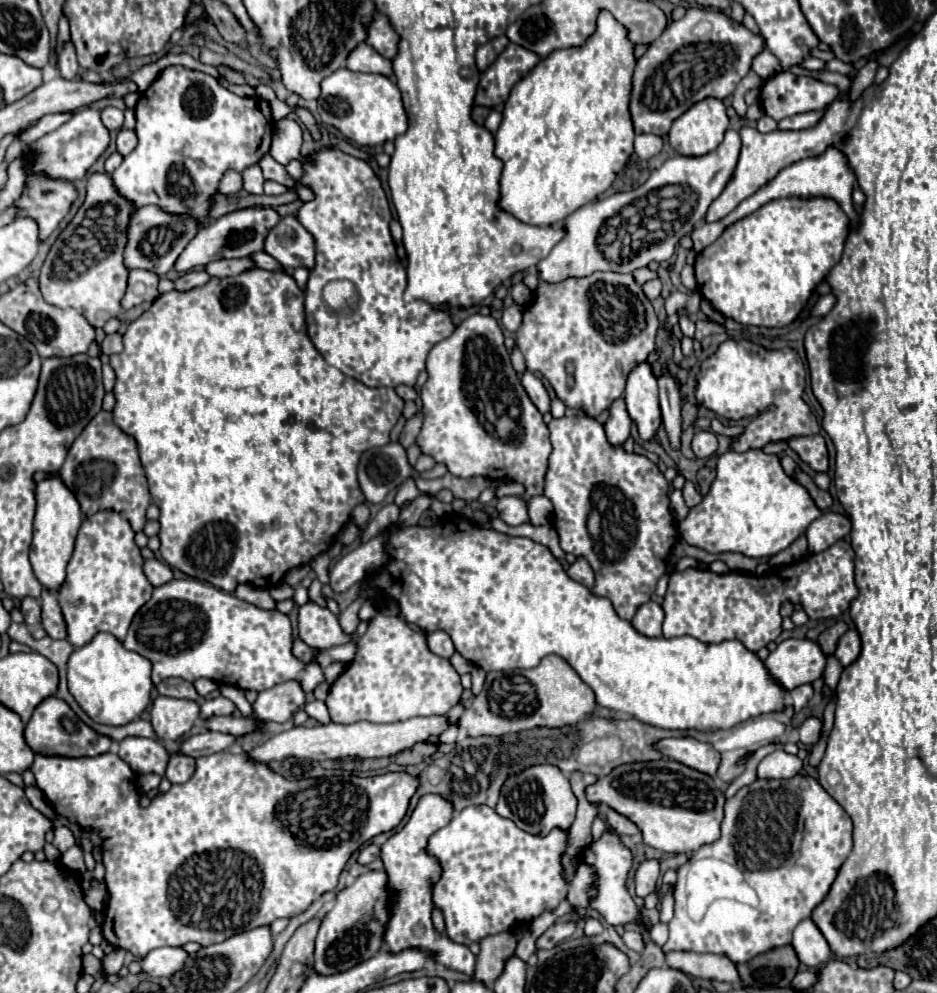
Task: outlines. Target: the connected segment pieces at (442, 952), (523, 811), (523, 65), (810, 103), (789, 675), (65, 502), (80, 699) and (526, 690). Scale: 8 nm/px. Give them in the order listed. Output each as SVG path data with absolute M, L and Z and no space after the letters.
M424 794L410 820L406 822L406 826L402 830L398 830L396 834L392 834L384 846L382 846L382 860L384 860L384 868L388 872L388 886L394 890L394 900L390 906L392 918L388 922L386 928L386 936L384 942L390 952L400 952L406 948L424 948L428 952L434 952L434 960L464 972L466 976L474 974L474 966L476 966L476 956L470 952L468 946L464 944L456 944L448 938L440 938L440 934L434 930L432 926L432 882L436 882L436 878L440 878L440 862L436 862L436 858L432 858L432 854L428 854L428 838L444 828L454 816L454 806L452 802L448 802L448 798L440 798L440 794Z
M550 764L532 766L514 778L508 778L502 786L502 794L496 806L496 812L504 818L510 818L518 828L530 834L548 834L554 828L568 830L576 814L576 796L572 794L568 778Z
M510 42L500 58L496 58L496 62L488 66L488 70L480 72L474 104L488 108L504 104L512 86L520 78L524 78L524 74L528 74L532 66L536 66L536 62L540 62L540 58L534 52Z
M780 72L766 80L760 92L764 112L774 120L782 120L794 114L824 110L838 96L838 88L824 84L810 76L796 76L792 72Z
M784 640L764 662L770 678L786 692L802 684L812 684L822 678L826 658L820 646L812 640Z
M58 476L38 482L36 502L38 502L38 508L36 508L36 518L34 518L34 540L30 546L30 564L34 568L38 582L46 590L58 592L66 578L66 564L72 558L76 534L84 520L84 514L74 494L60 482Z
M100 632L90 644L72 652L68 660L68 690L94 722L124 726L136 720L150 704L150 692L154 688L150 670L152 664L144 656L126 650L112 634Z
M550 654L536 668L530 670L508 670L508 672L490 672L484 684L484 690L474 698L472 706L464 710L458 728L464 728L468 736L504 736L514 732L524 732L536 726L560 728L582 722L596 708L594 692L588 684L580 680L574 668Z

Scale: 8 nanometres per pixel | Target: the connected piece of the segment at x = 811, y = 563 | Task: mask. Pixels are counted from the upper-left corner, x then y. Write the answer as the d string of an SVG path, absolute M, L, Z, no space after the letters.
M838 540L834 546L820 554L810 554L798 564L790 564L782 568L782 574L776 570L770 570L768 576L750 576L740 572L730 574L714 574L710 570L698 570L688 568L684 572L674 572L668 584L668 592L664 596L662 608L666 612L664 618L664 636L694 636L700 642L706 644L718 644L724 640L740 640L750 652L758 652L760 648L768 646L780 636L780 604L782 600L792 600L794 604L804 606L804 612L808 618L836 618L844 610L848 610L850 602L858 596L858 588L854 584L854 550L848 542Z

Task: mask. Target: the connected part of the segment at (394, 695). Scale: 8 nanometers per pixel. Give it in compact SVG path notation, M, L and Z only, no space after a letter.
M376 614L356 646L354 660L330 686L326 698L332 722L400 722L414 716L448 714L448 710L460 702L462 684L450 660L432 654L426 636L412 630L400 618Z

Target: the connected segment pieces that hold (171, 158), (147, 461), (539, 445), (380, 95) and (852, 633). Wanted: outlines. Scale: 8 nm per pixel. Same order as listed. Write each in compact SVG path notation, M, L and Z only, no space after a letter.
M184 66L164 68L158 80L140 94L136 104L136 134L138 146L124 158L124 162L112 172L112 184L122 198L128 198L136 208L144 204L156 204L166 214L182 216L190 214L200 224L210 220L210 208L214 206L216 186L226 170L242 172L244 168L258 164L258 160L270 150L272 142L272 114L266 100L240 98L228 88L220 86L214 76L188 70Z
M252 268L240 276L222 280L210 278L208 284L188 292L172 290L158 296L154 304L128 326L124 334L124 350L110 356L110 366L116 372L116 406L112 410L114 424L136 440L142 468L150 484L152 502L160 508L158 538L162 558L172 568L178 568L196 580L210 582L226 592L234 592L238 584L246 582L260 588L272 588L282 582L288 570L308 564L314 556L330 548L338 530L350 520L354 506L364 502L364 494L356 478L362 452L390 442L390 430L402 416L404 408L404 400L394 392L394 388L368 388L334 366L328 366L306 334L304 294L296 286L296 280L288 272L268 272L262 268Z
M468 316L460 326L456 326L452 336L438 342L430 350L426 360L426 372L428 380L420 392L424 402L424 426L416 440L422 448L422 454L432 456L440 464L446 464L446 468L460 478L480 474L496 480L510 478L522 482L526 484L524 500L542 494L548 456L552 452L548 426L528 398L516 370L510 364L510 352L504 346L504 334L500 324L492 316Z
M340 68L322 80L318 114L324 124L334 126L344 138L360 146L382 146L384 142L404 134L408 128L402 94L396 82L380 74L362 74L348 68Z
M848 630L840 638L834 656L842 662L842 666L848 666L858 658L858 654L860 654L860 634L856 630Z

